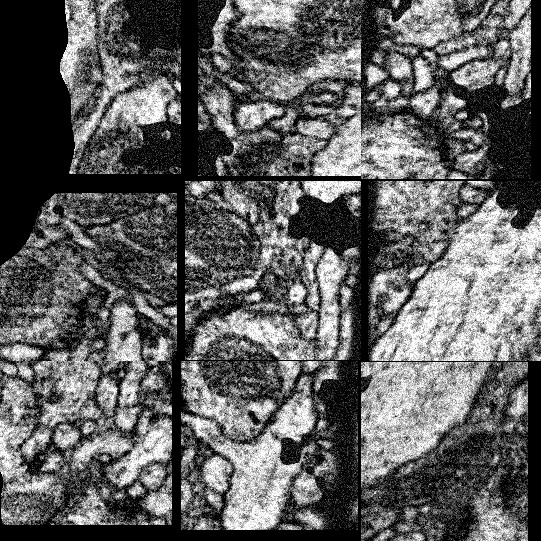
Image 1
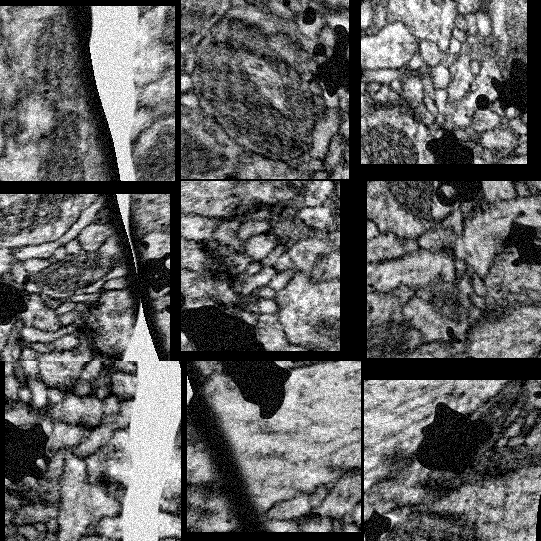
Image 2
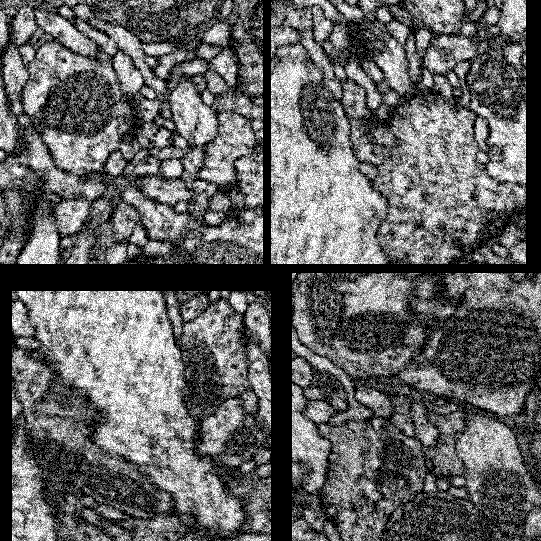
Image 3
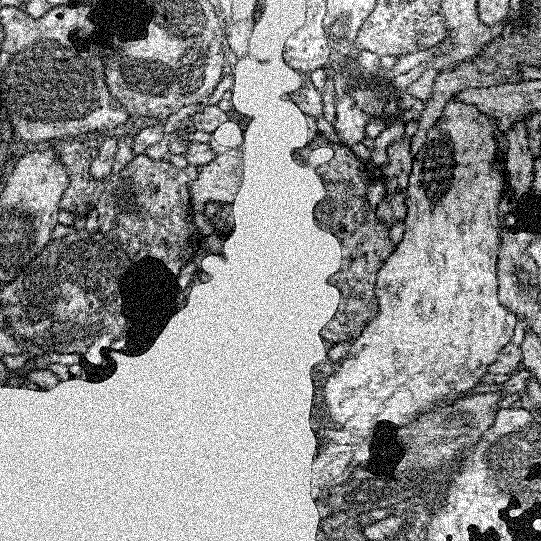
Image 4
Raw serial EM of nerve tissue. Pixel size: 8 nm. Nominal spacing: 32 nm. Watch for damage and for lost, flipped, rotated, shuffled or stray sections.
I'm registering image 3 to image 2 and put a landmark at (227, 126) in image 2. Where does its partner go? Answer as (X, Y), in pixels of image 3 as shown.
(406, 507)

